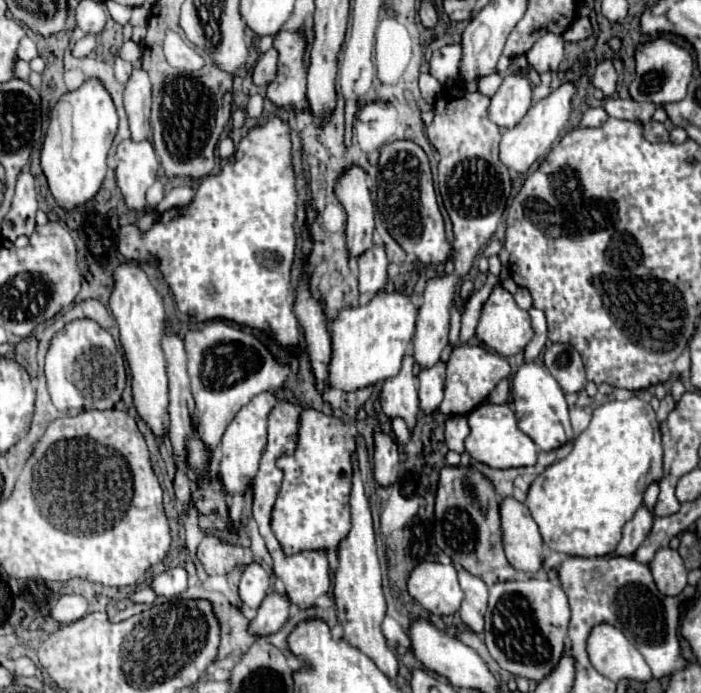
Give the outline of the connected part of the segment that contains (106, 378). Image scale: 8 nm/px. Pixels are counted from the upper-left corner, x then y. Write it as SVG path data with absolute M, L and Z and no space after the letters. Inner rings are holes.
M75 319L67 323L59 333L55 333L45 357L44 373L45 379L36 379L36 375L35 377L29 375L29 383L35 389L35 409L29 430L35 421L39 385L45 385L51 405L59 411L57 419L75 417L83 409L85 411L114 409L115 403L121 401L121 393L127 385L127 369L123 353L115 345L111 333L93 319Z

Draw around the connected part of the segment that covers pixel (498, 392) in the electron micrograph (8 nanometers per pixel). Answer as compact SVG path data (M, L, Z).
M503 379L498 383L496 389L494 389L489 397L488 401L493 404L504 404L508 401L510 395L510 381L508 379Z

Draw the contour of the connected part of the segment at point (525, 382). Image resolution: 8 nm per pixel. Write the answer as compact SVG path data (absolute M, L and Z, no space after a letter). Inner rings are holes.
M531 361L531 363L523 363L519 367L519 371L513 377L511 387L513 387L513 403L515 403L515 415L517 415L519 429L525 435L529 435L533 439L533 443L545 453L555 451L561 445L565 445L567 435L555 413L555 407L567 407L567 403L565 403L565 393L561 391L555 377L545 367Z

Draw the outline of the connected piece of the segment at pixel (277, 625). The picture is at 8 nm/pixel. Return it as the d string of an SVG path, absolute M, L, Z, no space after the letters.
M271 591L263 599L257 617L251 621L249 629L255 635L273 635L285 625L287 617L289 617L289 599L277 591Z

